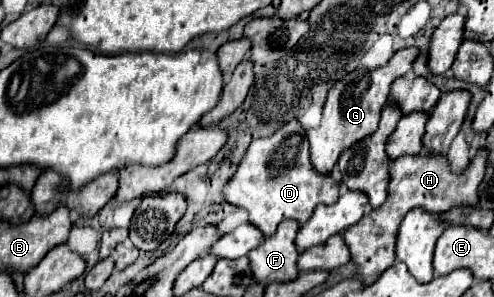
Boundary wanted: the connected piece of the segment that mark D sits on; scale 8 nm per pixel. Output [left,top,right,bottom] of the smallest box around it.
[222,120,338,238]

